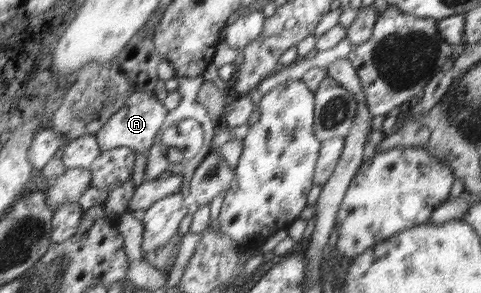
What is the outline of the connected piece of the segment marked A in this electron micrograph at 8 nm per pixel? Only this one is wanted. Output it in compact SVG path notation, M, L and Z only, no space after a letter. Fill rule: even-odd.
M135 92L127 99L111 118L108 123L95 135L99 150L113 151L119 147L131 148L136 157L149 155L151 146L155 143L155 137L168 115L168 110L158 101L153 93Z

